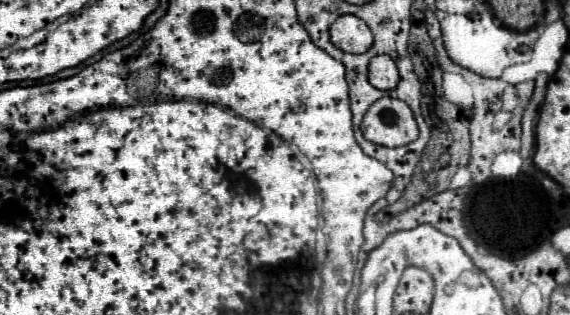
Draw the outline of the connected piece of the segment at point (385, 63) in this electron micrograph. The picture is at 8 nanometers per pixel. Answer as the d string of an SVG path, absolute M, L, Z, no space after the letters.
M376 56L370 60L368 78L374 88L388 92L398 86L400 74L398 74L398 68L390 56Z

